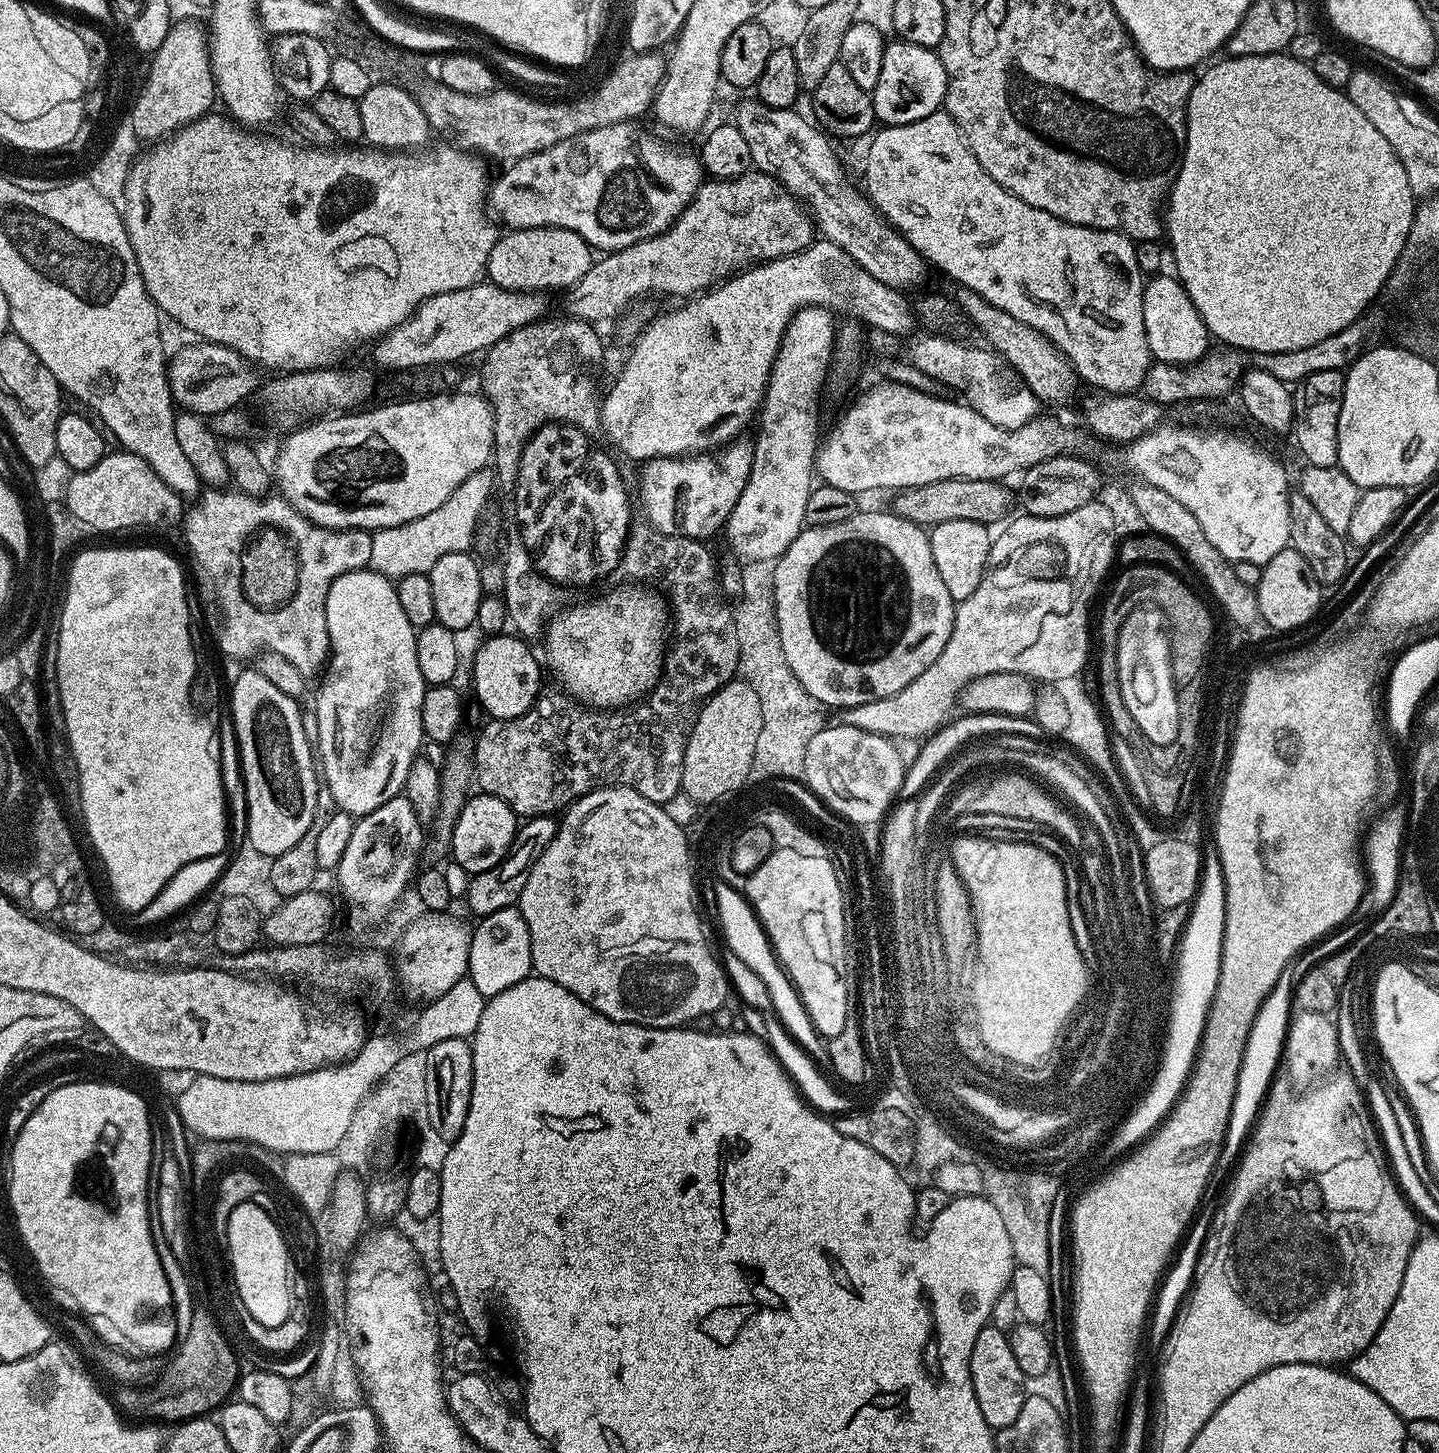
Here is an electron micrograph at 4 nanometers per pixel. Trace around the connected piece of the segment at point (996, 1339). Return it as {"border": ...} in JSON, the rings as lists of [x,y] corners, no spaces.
{"border":[[[986,1326],[978,1334],[974,1342],[974,1350],[970,1350],[970,1378],[974,1386],[974,1398],[978,1398],[978,1407],[982,1410],[982,1418],[994,1429],[1010,1426],[1018,1413],[1022,1411],[1022,1402],[1026,1395],[1026,1377],[1014,1353],[1010,1351],[1010,1342],[1005,1329]]]}

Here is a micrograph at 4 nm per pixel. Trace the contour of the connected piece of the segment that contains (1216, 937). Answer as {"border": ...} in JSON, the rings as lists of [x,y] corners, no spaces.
{"border":[[[1215,846],[1209,847],[1202,853],[1199,888],[1196,889],[1196,895],[1190,905],[1188,923],[1179,939],[1178,951],[1174,957],[1176,989],[1172,992],[1172,1004],[1170,1000],[1172,1013],[1169,1011],[1166,1016],[1168,1040],[1163,1048],[1168,1051],[1168,1072],[1164,1072],[1164,1076],[1160,1076],[1160,1084],[1152,1088],[1152,1096],[1148,1096],[1148,1104],[1140,1108],[1140,1116],[1136,1116],[1140,1124],[1128,1124],[1128,1128],[1124,1128],[1119,1133],[1120,1145],[1127,1143],[1131,1146],[1135,1145],[1141,1137],[1151,1133],[1154,1126],[1159,1125],[1160,1121],[1171,1112],[1173,1104],[1180,1098],[1186,1083],[1186,1073],[1191,1069],[1196,1049],[1200,1046],[1200,1036],[1204,1032],[1208,1007],[1214,998],[1214,990],[1218,986],[1224,941],[1224,875]]]}

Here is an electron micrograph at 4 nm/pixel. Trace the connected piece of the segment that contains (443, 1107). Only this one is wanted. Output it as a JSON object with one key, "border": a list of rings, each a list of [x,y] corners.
{"border":[[[449,1038],[438,1042],[424,1056],[426,1068],[426,1122],[444,1142],[457,1140],[466,1126],[472,1093],[472,1046],[467,1039]]]}

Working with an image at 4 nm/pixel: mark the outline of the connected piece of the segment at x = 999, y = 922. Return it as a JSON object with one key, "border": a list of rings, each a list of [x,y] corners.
{"border":[[[960,834],[955,837],[951,844],[951,858],[953,866],[955,866],[965,888],[968,891],[970,902],[972,903],[972,912],[976,922],[976,945],[974,949],[975,964],[977,972],[980,974],[980,980],[976,980],[976,1000],[980,1000],[980,1020],[984,1020],[984,1040],[988,1040],[988,1044],[992,1044],[992,1048],[996,1048],[996,1052],[1004,1052],[1004,1056],[1012,1056],[1012,1060],[1024,1060],[1024,1064],[1032,1064],[1032,1060],[1041,1060],[1044,1052],[1048,1052],[1052,1048],[1052,1036],[1057,1036],[1060,1029],[1060,1019],[1068,1017],[1068,1012],[1074,1011],[1076,1000],[1080,1000],[1080,995],[1084,993],[1084,968],[1082,967],[1082,957],[1076,956],[1076,947],[1079,943],[1075,941],[1074,930],[1071,926],[1071,918],[1073,913],[1066,906],[1066,882],[1064,881],[1064,865],[1058,859],[1055,860],[1050,853],[1044,848],[1039,848],[1036,842],[1020,843],[1012,841],[1009,838],[992,838],[996,840],[987,840],[989,838],[984,834]]]}

